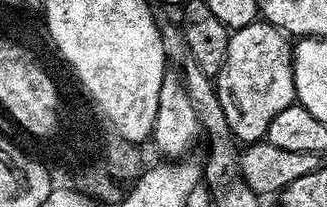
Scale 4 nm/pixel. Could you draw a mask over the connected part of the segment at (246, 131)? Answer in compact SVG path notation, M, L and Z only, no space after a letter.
M264 22L236 29L227 42L227 56L215 83L219 106L223 106L234 140L248 146L265 139L275 114L287 110L297 99L290 37L275 25Z

